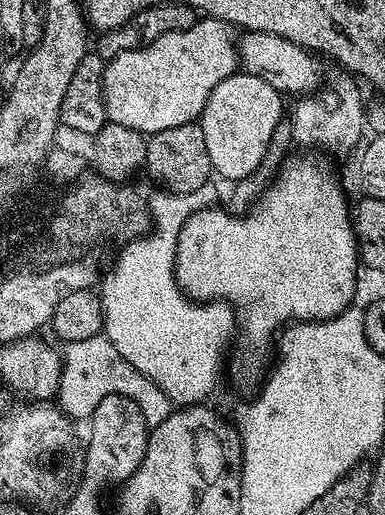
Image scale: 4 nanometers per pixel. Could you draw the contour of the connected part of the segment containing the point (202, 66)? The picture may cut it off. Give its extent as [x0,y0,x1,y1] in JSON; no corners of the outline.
[103,17,238,136]

